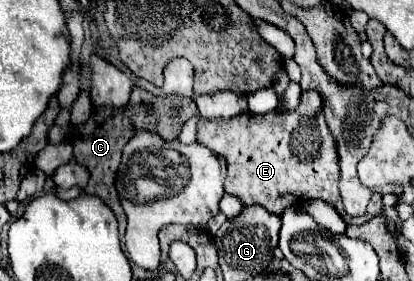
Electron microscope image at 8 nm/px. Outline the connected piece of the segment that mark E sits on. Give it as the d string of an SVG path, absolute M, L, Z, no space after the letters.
M316 89L302 91L300 105L294 111L252 115L242 113L228 121L198 121L198 143L224 157L228 163L226 193L238 195L244 205L260 203L270 213L282 215L282 209L308 199L324 199L342 215L346 223L362 225L364 221L382 213L382 197L370 199L362 217L350 217L342 209L338 193L338 151L334 135L326 125L322 113L322 95Z

